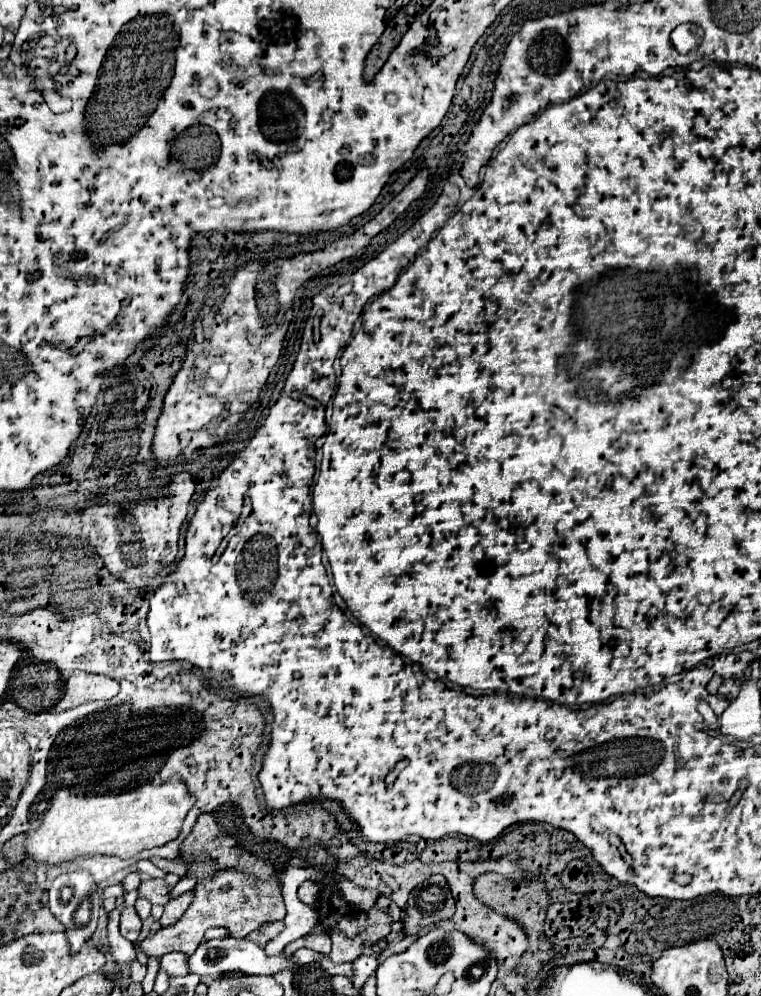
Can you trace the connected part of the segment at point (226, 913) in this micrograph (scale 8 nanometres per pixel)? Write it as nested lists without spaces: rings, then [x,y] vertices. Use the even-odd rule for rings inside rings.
[[[224,869],[224,871],[216,871],[214,875],[200,881],[196,885],[194,893],[196,893],[194,901],[190,903],[186,913],[174,925],[162,927],[160,931],[148,935],[140,943],[140,947],[144,949],[144,953],[148,957],[164,955],[160,967],[166,969],[168,975],[188,975],[190,973],[188,955],[192,955],[196,951],[196,947],[202,943],[206,929],[224,927],[230,931],[232,937],[242,939],[248,933],[252,933],[254,929],[258,929],[260,925],[270,923],[270,921],[280,921],[286,915],[282,893],[280,893],[280,881],[276,877],[270,881],[262,881],[258,877],[244,875],[236,869]],[[172,951],[182,951],[182,953],[172,953]]]

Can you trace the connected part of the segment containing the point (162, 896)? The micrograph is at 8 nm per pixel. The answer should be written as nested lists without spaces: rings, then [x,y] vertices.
[[[150,879],[140,885],[138,895],[148,897],[156,905],[166,905],[170,901],[170,891],[172,887],[166,883],[166,879]]]

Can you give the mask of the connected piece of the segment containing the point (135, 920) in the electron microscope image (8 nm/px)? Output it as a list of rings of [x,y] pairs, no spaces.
[[[126,907],[122,911],[122,919],[120,919],[120,933],[122,933],[122,937],[126,937],[128,941],[136,943],[140,927],[142,927],[142,921],[140,921],[136,909],[134,907]]]

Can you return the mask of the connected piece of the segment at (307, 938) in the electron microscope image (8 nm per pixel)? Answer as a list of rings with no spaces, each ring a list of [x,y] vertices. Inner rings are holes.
[[[304,935],[304,937],[296,939],[296,941],[292,941],[284,949],[284,953],[288,953],[289,957],[300,947],[308,947],[308,949],[314,949],[318,953],[326,953],[328,955],[330,953],[330,935]]]

